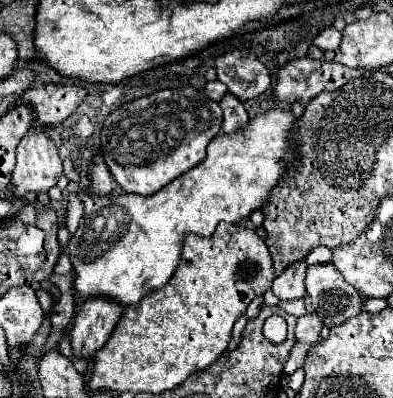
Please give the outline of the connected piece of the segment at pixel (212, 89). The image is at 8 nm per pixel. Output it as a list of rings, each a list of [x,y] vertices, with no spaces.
[[[209,81],[207,85],[205,85],[205,93],[207,93],[207,97],[209,99],[213,99],[213,101],[219,101],[223,95],[225,95],[225,85],[221,85],[221,81]]]

